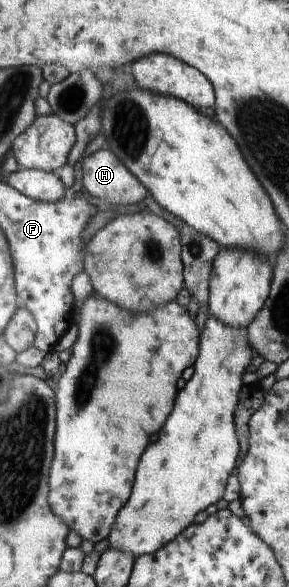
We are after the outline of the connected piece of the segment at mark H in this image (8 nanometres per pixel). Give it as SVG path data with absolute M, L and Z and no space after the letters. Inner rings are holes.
M104 146L82 161L81 182L94 197L104 199L111 208L116 205L134 205L149 191L130 170Z

